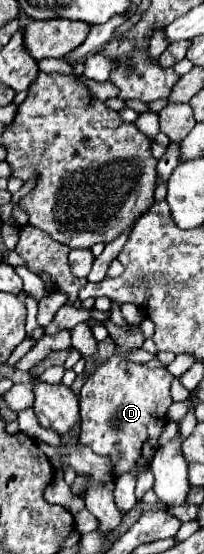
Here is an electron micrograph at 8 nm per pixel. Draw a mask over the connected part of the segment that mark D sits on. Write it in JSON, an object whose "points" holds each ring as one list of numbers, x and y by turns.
{"points":[[121,354,111,356,81,388,81,442,93,452,109,456,117,474,127,470,139,474,159,448,157,440,167,424,167,408,173,402,169,394,171,380,173,376,165,368,151,370,143,364,127,362]]}

